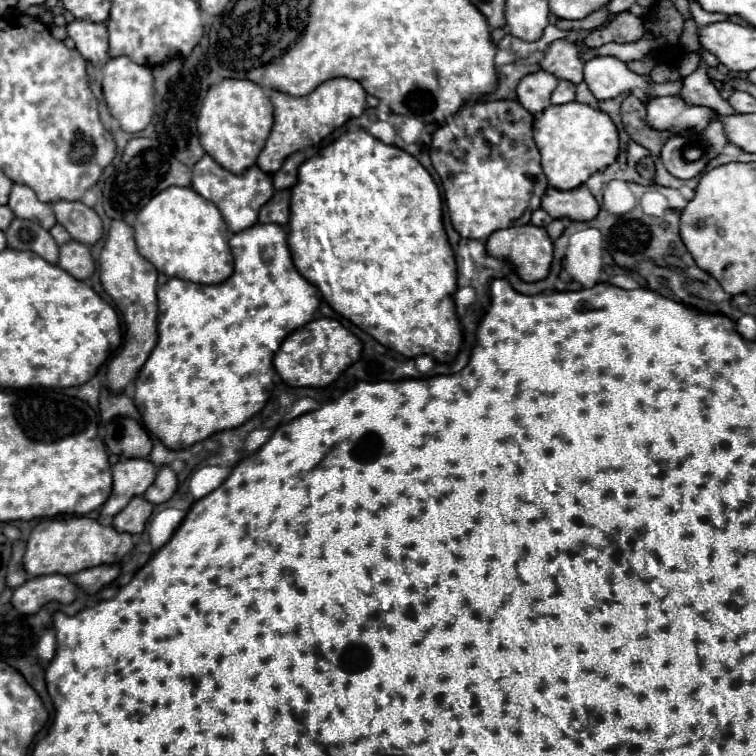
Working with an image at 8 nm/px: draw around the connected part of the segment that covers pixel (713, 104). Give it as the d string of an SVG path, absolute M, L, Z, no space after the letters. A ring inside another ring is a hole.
M700 58L700 66L694 74L684 78L684 86L680 90L680 98L688 104L688 106L708 106L712 110L716 110L722 116L732 116L738 114L726 100L720 98L720 92L712 86L708 74L708 64L704 58Z

